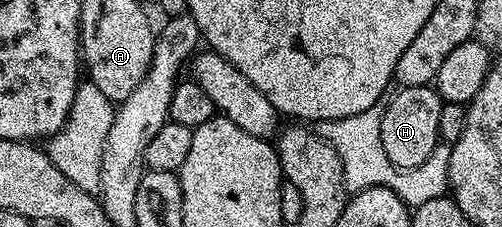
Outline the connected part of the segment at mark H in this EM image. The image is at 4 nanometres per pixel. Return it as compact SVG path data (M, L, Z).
M431 85L405 86L395 91L392 99L387 99L382 116L382 148L390 156L390 164L403 170L413 170L425 165L440 142L438 119L442 116L444 99L440 91Z

